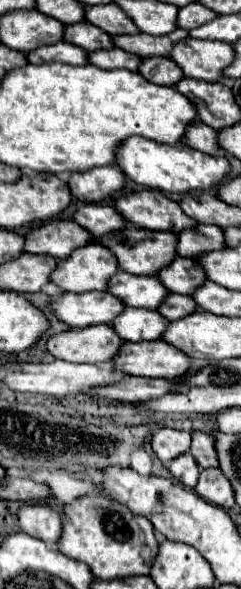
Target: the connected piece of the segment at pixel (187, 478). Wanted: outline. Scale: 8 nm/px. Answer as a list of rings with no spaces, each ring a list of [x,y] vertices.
[[[187,452],[179,458],[175,458],[171,464],[169,464],[169,470],[173,472],[173,476],[185,484],[187,488],[195,488],[197,486],[197,480],[199,480],[199,466],[195,462],[195,458]]]

